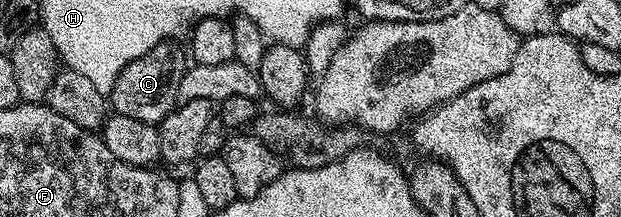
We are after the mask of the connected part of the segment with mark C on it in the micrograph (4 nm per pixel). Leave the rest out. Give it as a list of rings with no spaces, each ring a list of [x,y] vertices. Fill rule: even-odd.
[[[178,42],[158,43],[148,55],[137,57],[117,77],[109,92],[110,110],[125,117],[137,118],[138,121],[159,125],[168,114],[177,107],[177,85],[189,66],[188,56],[178,47]]]

